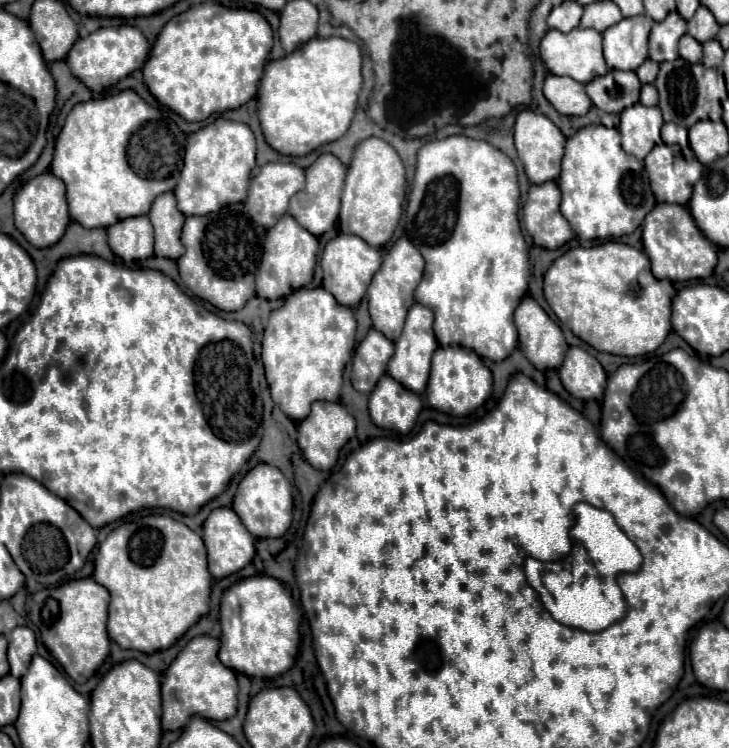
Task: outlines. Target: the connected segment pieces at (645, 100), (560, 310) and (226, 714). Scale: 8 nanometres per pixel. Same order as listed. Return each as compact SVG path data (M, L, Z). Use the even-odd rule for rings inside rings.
M644 84L642 86L640 102L644 106L658 106L658 90L654 90L654 84Z
M622 242L572 248L544 274L544 296L562 326L600 352L642 356L654 352L670 332L670 302L676 294L670 280L654 278L642 250Z
M196 636L192 638L174 658L170 668L161 676L161 697L162 697L162 730L178 730L186 724L190 716L202 716L208 720L226 720L236 714L238 706L238 682L232 668L224 666L218 658L218 640L212 636Z

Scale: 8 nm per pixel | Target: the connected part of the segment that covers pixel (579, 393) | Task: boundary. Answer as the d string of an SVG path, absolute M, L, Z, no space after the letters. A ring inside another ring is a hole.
M570 348L560 366L560 380L564 388L582 400L602 400L606 388L606 372L600 362L582 348Z

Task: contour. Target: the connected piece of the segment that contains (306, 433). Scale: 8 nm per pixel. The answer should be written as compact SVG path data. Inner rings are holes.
M314 402L310 416L298 424L298 446L314 468L330 470L338 460L340 448L354 436L354 430L356 422L340 402Z

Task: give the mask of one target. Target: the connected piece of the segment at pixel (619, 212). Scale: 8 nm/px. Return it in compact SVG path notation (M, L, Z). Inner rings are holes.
M602 124L584 126L566 142L566 152L562 158L562 172L556 180L562 190L560 212L570 222L574 234L580 240L596 240L596 238L620 238L624 234L632 234L646 214L656 206L656 198L650 190L644 164L634 156L628 156L620 146L620 132L616 128L606 128Z

